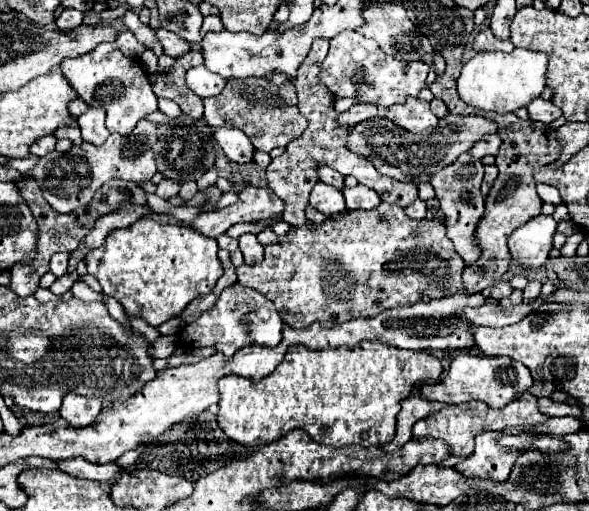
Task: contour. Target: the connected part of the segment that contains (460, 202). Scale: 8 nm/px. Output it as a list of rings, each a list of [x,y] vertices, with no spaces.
[[[463,153],[455,163],[447,165],[445,169],[441,169],[437,175],[431,177],[431,185],[435,189],[435,195],[441,203],[441,211],[445,215],[445,227],[447,227],[447,237],[453,241],[455,251],[463,257],[465,265],[473,265],[479,255],[481,255],[481,245],[475,237],[477,233],[477,223],[481,221],[483,213],[485,213],[485,199],[481,195],[481,171],[483,165],[479,159],[473,159],[469,153]]]

